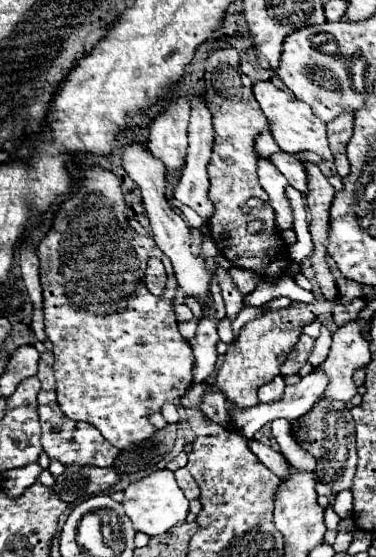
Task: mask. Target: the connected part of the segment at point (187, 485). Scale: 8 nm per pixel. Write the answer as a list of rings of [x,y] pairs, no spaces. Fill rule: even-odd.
[[[177,468],[177,470],[175,470],[175,478],[177,478],[179,488],[183,490],[183,494],[185,494],[189,500],[199,498],[199,486],[197,486],[197,482],[193,480],[193,476],[189,474],[187,468]]]

